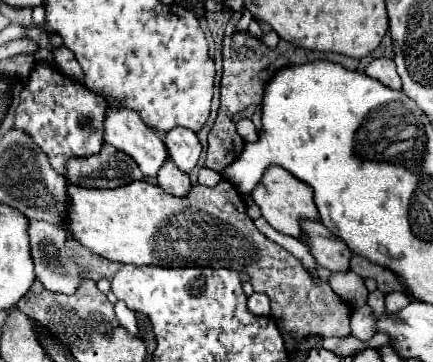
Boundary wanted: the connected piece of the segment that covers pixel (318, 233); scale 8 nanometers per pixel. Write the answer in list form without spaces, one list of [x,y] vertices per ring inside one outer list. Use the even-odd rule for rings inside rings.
[[[300,220],[300,230],[306,246],[310,248],[318,266],[328,268],[330,272],[346,272],[350,262],[350,250],[338,236],[334,236],[318,220]]]

